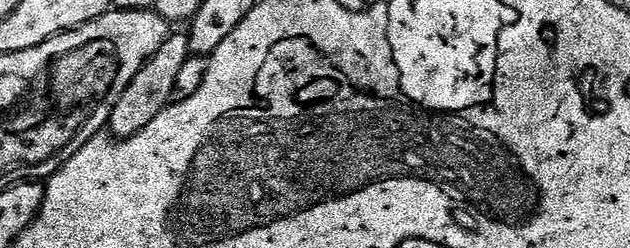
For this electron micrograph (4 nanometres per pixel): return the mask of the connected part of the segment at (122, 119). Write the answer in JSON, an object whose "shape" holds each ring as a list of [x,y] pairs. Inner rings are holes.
{"shape":[[[172,33],[166,44],[143,65],[141,72],[133,76],[129,88],[121,92],[121,100],[117,100],[111,113],[109,130],[116,139],[126,140],[133,137],[149,124],[153,124],[155,117],[167,109],[169,103],[174,99],[177,76],[180,75],[181,68],[185,68],[187,57],[189,57],[188,35]]]}

